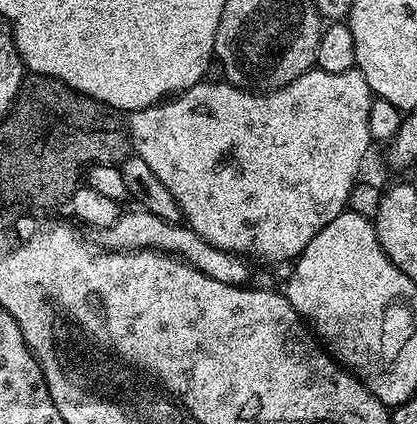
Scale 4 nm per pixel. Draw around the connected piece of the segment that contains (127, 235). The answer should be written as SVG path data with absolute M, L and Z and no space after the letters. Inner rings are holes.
M123 211L122 217L112 222L112 226L101 229L97 233L97 243L111 252L149 252L151 250L166 252L170 256L177 256L178 259L191 264L202 274L208 274L208 278L216 278L216 282L242 286L249 281L246 279L250 276L249 266L251 265L247 257L238 256L228 250L220 250L212 246L212 242L204 242L204 238L200 238L200 234L196 234L196 230L192 230L185 222L173 224L164 222L164 218L156 218L156 214L151 212L133 211Z

